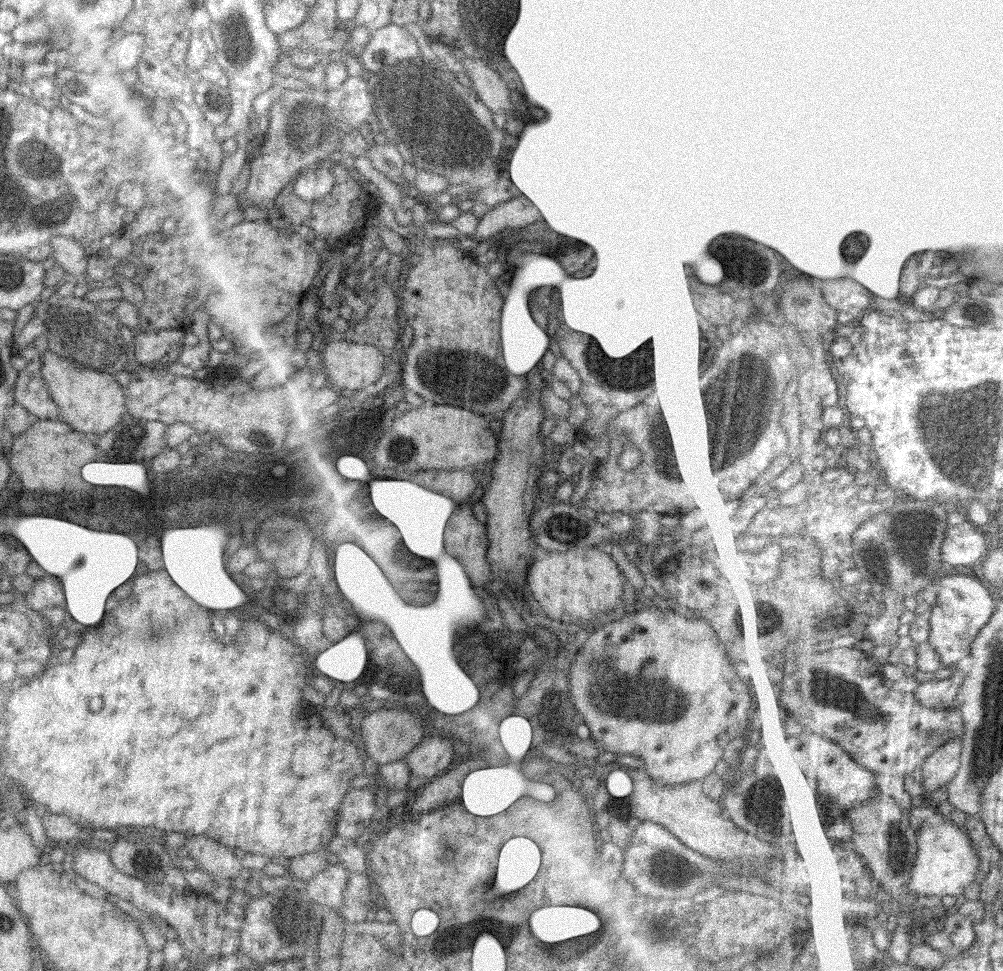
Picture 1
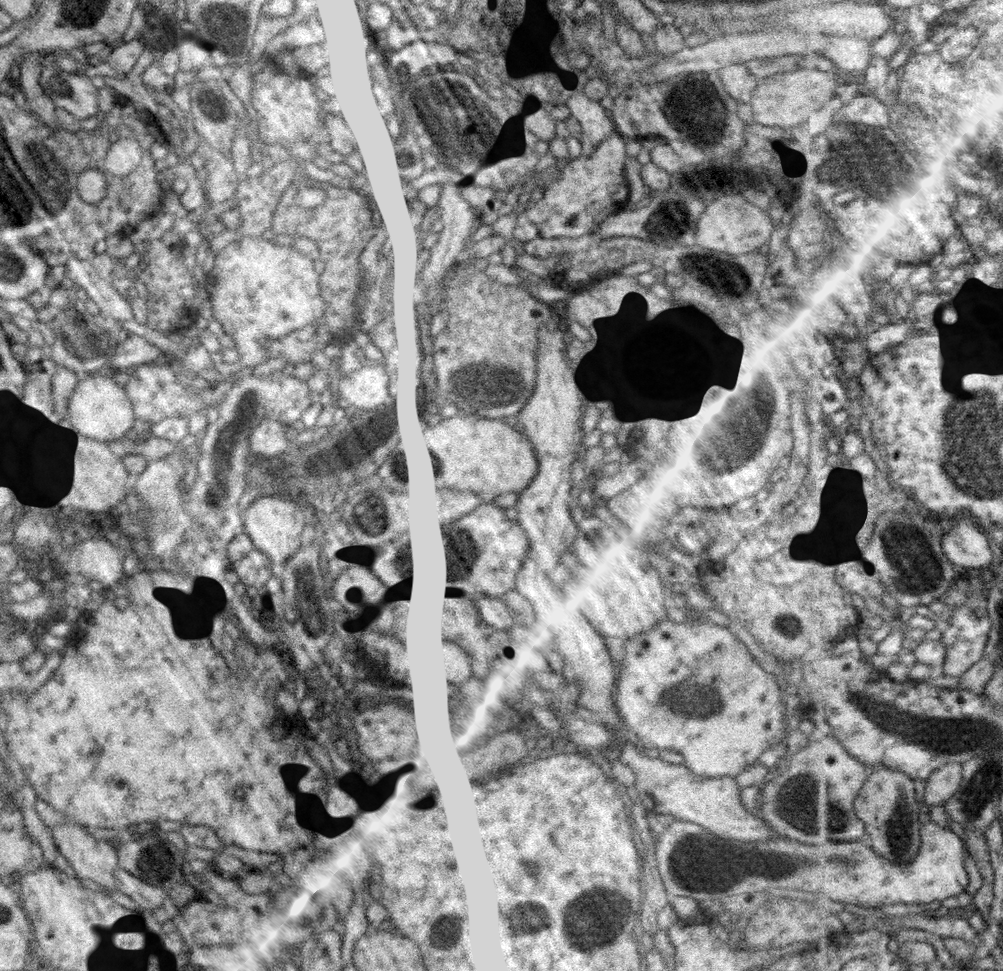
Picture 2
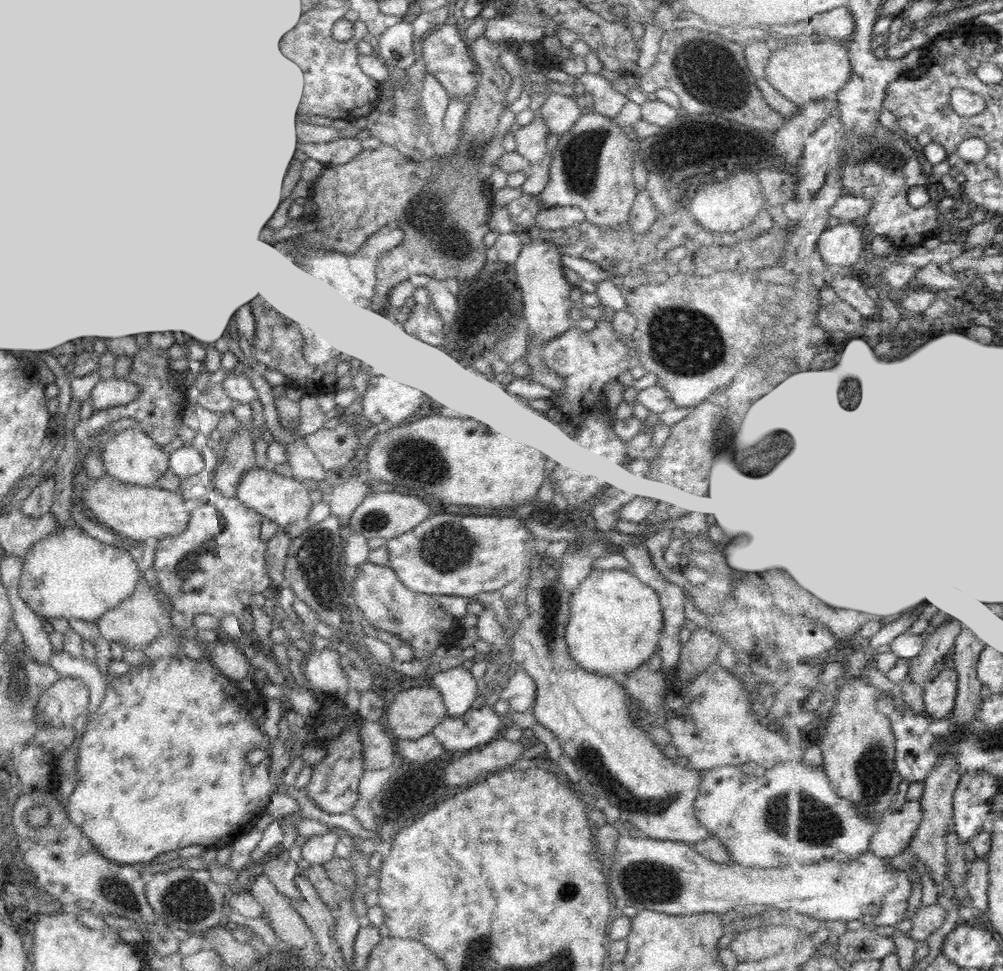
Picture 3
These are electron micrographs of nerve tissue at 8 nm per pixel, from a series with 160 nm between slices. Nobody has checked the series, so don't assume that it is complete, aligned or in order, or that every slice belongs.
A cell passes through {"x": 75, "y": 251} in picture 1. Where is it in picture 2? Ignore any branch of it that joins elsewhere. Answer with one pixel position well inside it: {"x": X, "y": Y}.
{"x": 113, "y": 307}

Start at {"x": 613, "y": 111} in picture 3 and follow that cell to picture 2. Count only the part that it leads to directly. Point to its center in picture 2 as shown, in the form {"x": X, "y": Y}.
{"x": 594, "y": 126}

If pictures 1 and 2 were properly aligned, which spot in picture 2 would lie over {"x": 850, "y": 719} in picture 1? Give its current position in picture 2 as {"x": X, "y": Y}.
{"x": 861, "y": 720}

